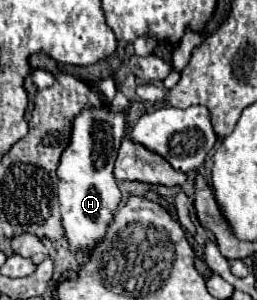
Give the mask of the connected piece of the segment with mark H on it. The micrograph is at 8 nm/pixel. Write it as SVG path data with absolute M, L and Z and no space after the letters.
M111 107L85 109L73 121L71 143L61 155L57 167L57 195L61 205L61 219L69 241L69 251L89 255L99 241L103 241L113 215L121 203L121 193L113 177L113 163L117 149L125 137L125 115L113 113Z

